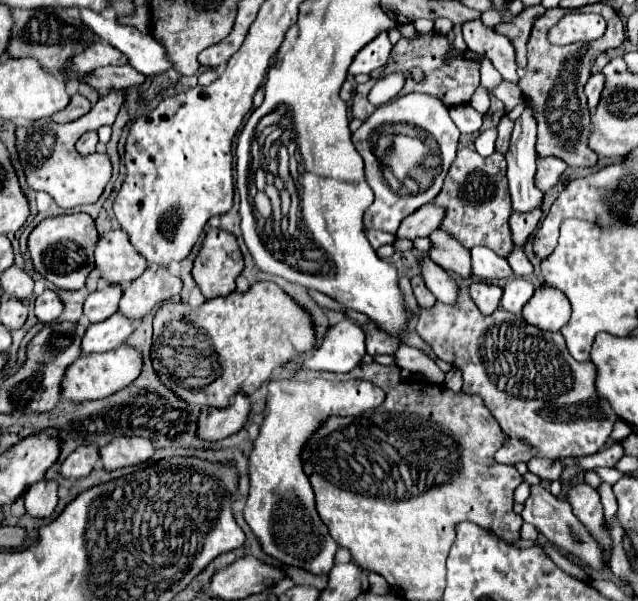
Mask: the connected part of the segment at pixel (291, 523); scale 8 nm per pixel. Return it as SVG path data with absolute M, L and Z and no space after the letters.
M322 378L310 382L268 382L268 390L268 414L250 454L250 496L244 508L244 520L268 556L286 566L296 566L322 576L334 566L338 544L332 540L328 528L316 514L314 492L302 470L300 450L324 418L332 414L356 416L364 410L372 410L384 400L384 390L372 386L370 382L330 382Z

